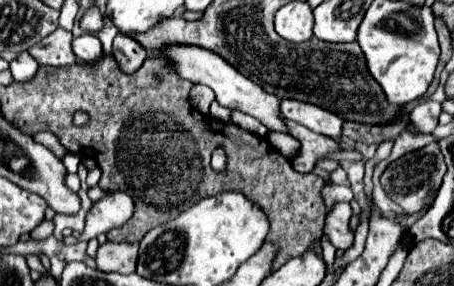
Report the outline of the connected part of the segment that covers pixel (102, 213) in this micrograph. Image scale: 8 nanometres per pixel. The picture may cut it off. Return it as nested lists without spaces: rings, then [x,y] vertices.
[[[115,191],[93,205],[93,209],[87,215],[81,239],[89,241],[101,233],[109,233],[111,229],[121,227],[131,215],[133,215],[133,199],[121,191]]]

